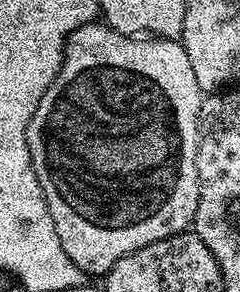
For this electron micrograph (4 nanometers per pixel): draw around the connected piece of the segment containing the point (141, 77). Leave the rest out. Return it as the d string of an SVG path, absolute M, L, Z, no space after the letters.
M100 20L87 22L68 37L64 44L64 59L58 76L42 96L28 125L26 140L32 167L38 176L38 184L42 184L42 192L46 196L46 208L50 212L50 220L54 220L54 232L58 240L62 240L62 252L66 252L69 260L78 268L82 268L85 275L103 276L110 268L114 268L114 264L118 264L118 260L122 260L122 256L130 256L130 252L138 248L146 248L146 244L154 244L171 234L183 234L195 223L198 208L196 157L201 101L202 92L198 88L194 68L190 68L190 56L186 56L183 41L175 38L119 34L117 30L110 29Z

